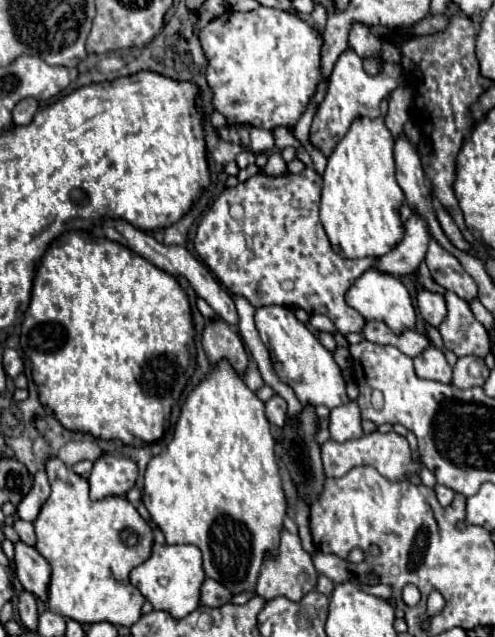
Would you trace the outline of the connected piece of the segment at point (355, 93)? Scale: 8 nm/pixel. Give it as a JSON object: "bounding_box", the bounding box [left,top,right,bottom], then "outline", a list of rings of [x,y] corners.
{"bounding_box":[309,48,405,156],"outline":[[[347,48],[335,62],[335,68],[329,76],[327,94],[313,118],[311,134],[309,134],[311,144],[315,148],[319,148],[325,156],[329,156],[331,150],[335,148],[335,144],[345,136],[345,132],[349,130],[349,126],[355,118],[359,118],[359,116],[377,118],[379,116],[381,100],[387,98],[391,94],[391,90],[403,82],[403,78],[405,78],[405,70],[401,64],[385,64],[383,74],[367,76],[363,70],[361,58],[355,54],[353,48]]]}

